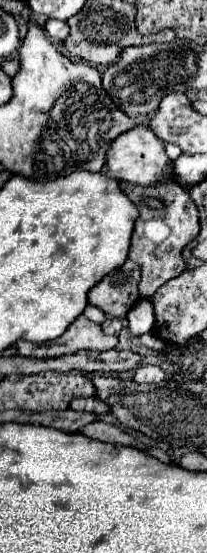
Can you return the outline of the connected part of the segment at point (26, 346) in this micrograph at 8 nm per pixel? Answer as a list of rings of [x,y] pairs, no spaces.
[[[80,315],[58,339],[46,343],[46,345],[36,345],[30,341],[18,341],[16,349],[24,357],[60,357],[60,355],[70,355],[82,349],[94,349],[94,351],[110,351],[118,343],[118,337],[108,337],[102,333],[102,327],[96,325],[94,321],[86,319]]]

